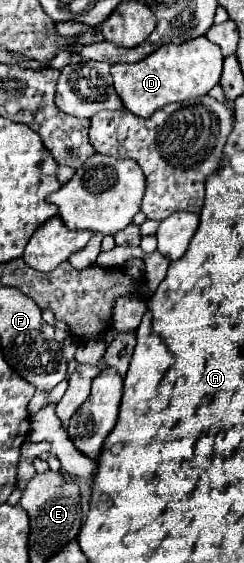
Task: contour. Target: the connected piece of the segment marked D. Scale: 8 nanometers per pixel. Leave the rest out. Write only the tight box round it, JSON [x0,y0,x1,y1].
[111,35,223,117]

